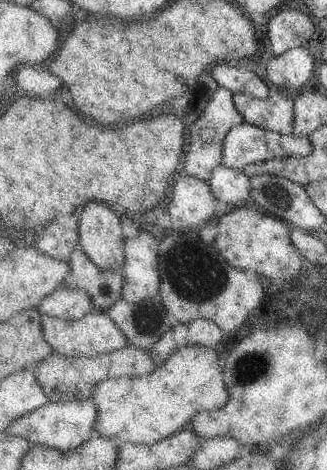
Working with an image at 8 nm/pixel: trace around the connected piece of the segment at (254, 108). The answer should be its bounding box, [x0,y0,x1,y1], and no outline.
[235,93,294,135]

